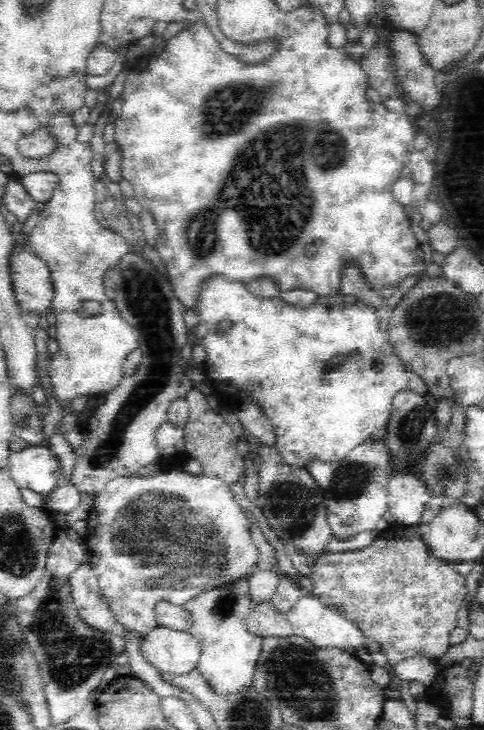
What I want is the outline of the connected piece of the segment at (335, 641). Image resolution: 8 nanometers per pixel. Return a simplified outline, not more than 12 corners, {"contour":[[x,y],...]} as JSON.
{"contour":[[304,594],[286,614],[292,636],[320,650],[356,652],[364,632]]}

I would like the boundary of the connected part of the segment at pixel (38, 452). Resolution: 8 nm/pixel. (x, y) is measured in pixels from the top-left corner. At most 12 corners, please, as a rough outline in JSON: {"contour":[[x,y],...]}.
{"contour":[[28,446],[10,456],[18,488],[46,498],[60,486],[50,448]]}

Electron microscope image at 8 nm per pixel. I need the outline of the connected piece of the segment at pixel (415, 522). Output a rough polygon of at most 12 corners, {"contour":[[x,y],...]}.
{"contour":[[412,474],[390,484],[388,514],[420,526],[430,494]]}

